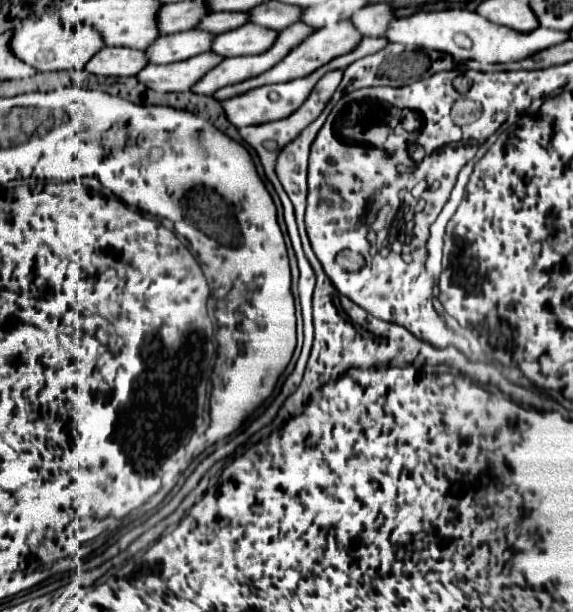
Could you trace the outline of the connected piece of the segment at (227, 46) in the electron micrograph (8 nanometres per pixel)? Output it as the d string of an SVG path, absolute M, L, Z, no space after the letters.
M245 23L239 29L215 35L211 51L221 57L257 55L259 51L267 51L267 47L271 47L275 35L277 31L263 31L263 27L251 27L251 23Z

